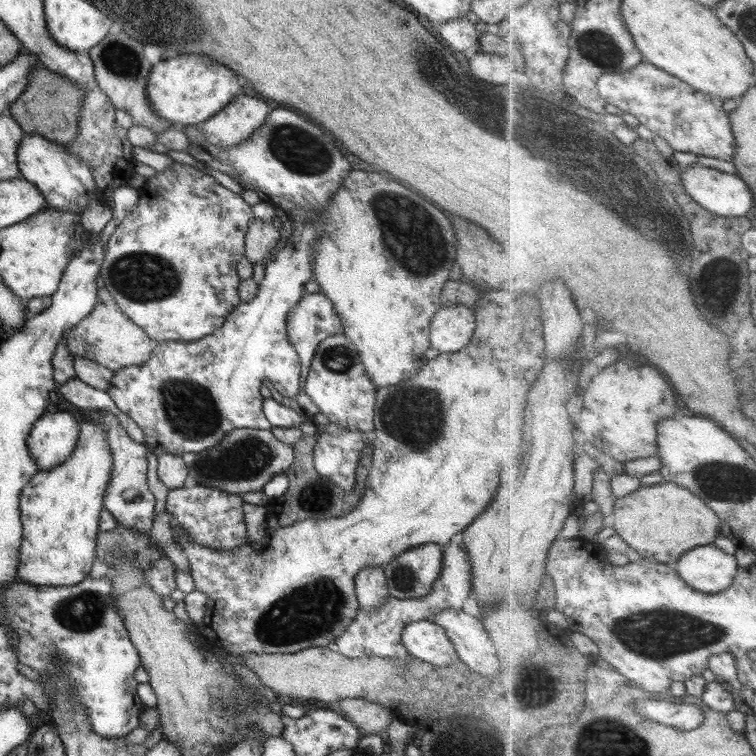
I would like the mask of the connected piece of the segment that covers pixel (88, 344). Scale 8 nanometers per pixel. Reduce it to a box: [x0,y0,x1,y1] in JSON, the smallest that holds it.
[64,289,155,371]

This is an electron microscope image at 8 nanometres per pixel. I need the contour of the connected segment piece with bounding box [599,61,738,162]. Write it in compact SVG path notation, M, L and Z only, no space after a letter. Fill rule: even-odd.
M650 61L642 62L642 65L626 72L603 74L599 80L599 90L601 96L612 105L633 114L642 124L666 139L674 150L735 162L738 139L731 113L724 108L724 98L699 90Z

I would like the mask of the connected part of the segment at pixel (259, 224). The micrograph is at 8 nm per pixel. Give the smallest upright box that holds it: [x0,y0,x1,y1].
[245,219,281,263]

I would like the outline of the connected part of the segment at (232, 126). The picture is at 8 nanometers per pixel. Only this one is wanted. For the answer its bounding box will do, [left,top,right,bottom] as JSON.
[200,94,270,148]

